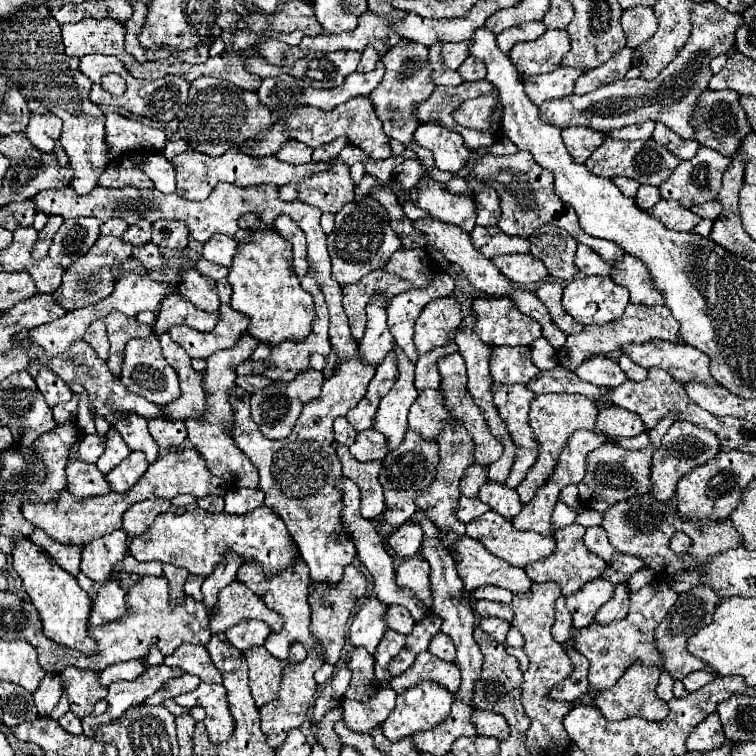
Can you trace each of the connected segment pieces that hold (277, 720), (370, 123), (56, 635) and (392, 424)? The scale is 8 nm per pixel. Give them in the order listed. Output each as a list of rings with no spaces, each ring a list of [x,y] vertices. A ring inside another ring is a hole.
[[[308,655],[306,661],[296,663],[292,667],[286,669],[286,675],[282,679],[282,691],[280,697],[264,707],[260,707],[260,719],[262,719],[262,731],[266,735],[266,741],[270,747],[280,747],[282,741],[286,739],[286,733],[294,727],[300,727],[304,723],[304,717],[308,713],[308,707],[312,703],[312,697],[316,693],[316,681],[314,681],[314,673],[318,671],[318,667],[322,667],[322,659],[318,655]]]
[[[356,97],[354,101],[346,101],[346,105],[334,107],[330,113],[322,113],[322,109],[298,109],[296,113],[282,115],[280,121],[290,129],[290,137],[294,141],[302,141],[310,145],[312,149],[334,141],[336,137],[346,137],[352,145],[360,147],[364,153],[368,153],[372,159],[388,159],[392,157],[392,149],[388,145],[388,137],[382,131],[382,123],[376,117],[372,109],[372,101],[368,97]]]
[[[20,535],[14,537],[12,567],[22,577],[22,585],[44,625],[44,635],[64,647],[92,655],[96,651],[96,641],[88,637],[88,615],[92,601],[88,593],[78,585],[78,581],[64,569],[58,569],[58,565],[54,565],[54,561],[50,561],[50,557],[46,557],[46,553],[42,553],[42,549],[38,549],[28,537]]]
[[[394,345],[392,351],[398,363],[398,379],[388,395],[382,397],[374,419],[374,429],[388,439],[388,449],[394,449],[398,443],[402,443],[408,431],[408,411],[418,397],[418,391],[414,389],[414,363],[410,363],[398,345]]]

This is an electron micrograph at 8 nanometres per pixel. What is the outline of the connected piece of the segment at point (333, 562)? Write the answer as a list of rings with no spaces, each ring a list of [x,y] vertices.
[[[360,357],[348,359],[340,369],[324,381],[322,395],[304,405],[292,433],[286,439],[270,441],[266,439],[258,425],[250,417],[250,395],[238,385],[230,389],[230,403],[234,411],[234,421],[224,430],[229,430],[236,446],[246,454],[260,473],[260,489],[266,499],[264,505],[272,507],[286,523],[294,543],[300,549],[302,559],[310,567],[312,581],[338,583],[342,571],[356,557],[356,547],[350,537],[340,537],[340,511],[342,493],[336,489],[338,477],[342,477],[340,459],[336,457],[336,441],[332,433],[332,421],[354,409],[366,393],[370,379],[374,377],[374,367],[366,365]]]

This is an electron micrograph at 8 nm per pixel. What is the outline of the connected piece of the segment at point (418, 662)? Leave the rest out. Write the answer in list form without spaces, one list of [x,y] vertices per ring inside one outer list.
[[[422,651],[422,653],[418,653],[418,657],[410,665],[410,669],[406,669],[406,673],[402,673],[390,681],[390,687],[396,693],[402,693],[420,681],[434,681],[434,683],[446,687],[450,693],[456,693],[460,687],[460,669],[454,663],[444,663],[442,659],[434,657],[432,653]]]

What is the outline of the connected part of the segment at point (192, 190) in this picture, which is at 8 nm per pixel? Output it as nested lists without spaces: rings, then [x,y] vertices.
[[[188,149],[168,161],[174,163],[174,169],[176,169],[176,193],[190,201],[206,199],[212,193],[212,189],[222,181],[238,185],[238,187],[252,187],[252,185],[264,185],[264,183],[274,183],[280,187],[290,181],[302,181],[318,171],[328,169],[326,163],[314,163],[314,161],[310,161],[306,165],[290,165],[290,163],[278,161],[274,155],[272,157],[250,157],[250,155],[242,153],[240,149],[228,149],[220,157],[202,155],[194,149]]]

